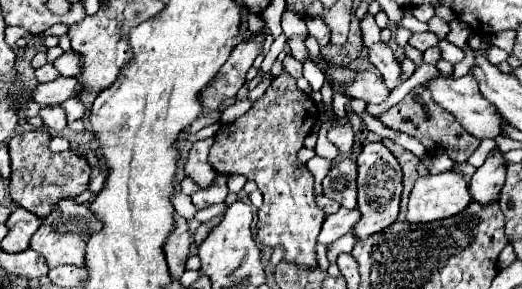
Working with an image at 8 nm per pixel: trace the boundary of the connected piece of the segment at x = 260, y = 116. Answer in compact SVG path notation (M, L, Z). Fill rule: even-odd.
M284 70L242 118L220 126L208 154L216 174L242 174L258 184L264 194L264 204L258 208L258 240L270 248L280 244L286 250L286 262L304 266L316 266L316 236L326 218L314 198L314 176L296 158L316 122L316 104L298 90L296 78Z

